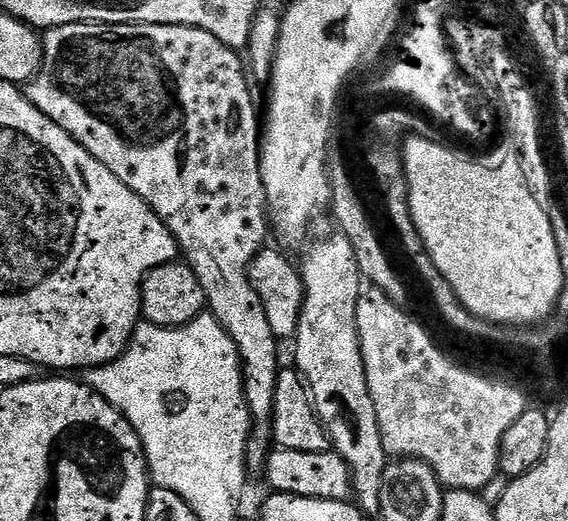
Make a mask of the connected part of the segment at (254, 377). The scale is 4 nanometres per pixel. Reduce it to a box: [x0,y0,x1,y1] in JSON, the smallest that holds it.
[27,23,279,476]

